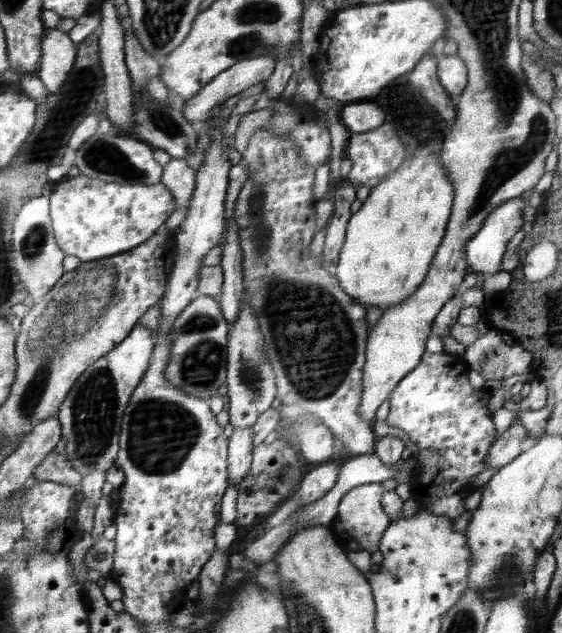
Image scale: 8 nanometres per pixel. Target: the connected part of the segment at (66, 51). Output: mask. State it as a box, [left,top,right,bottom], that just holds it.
[37,27,78,92]

